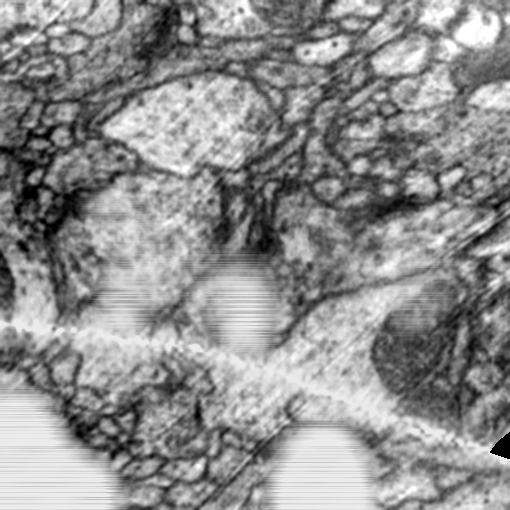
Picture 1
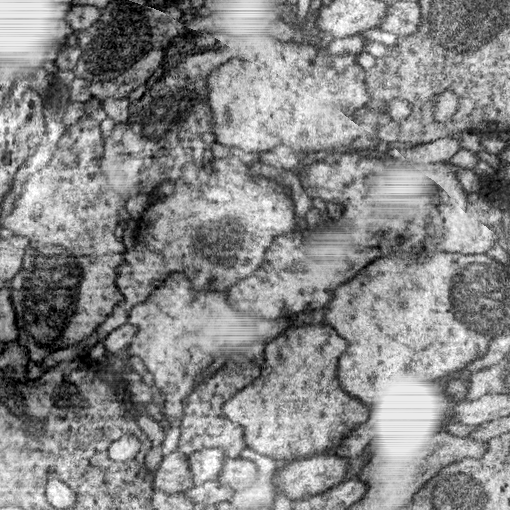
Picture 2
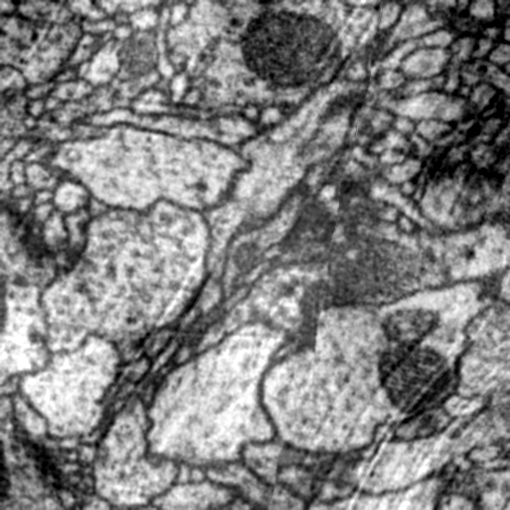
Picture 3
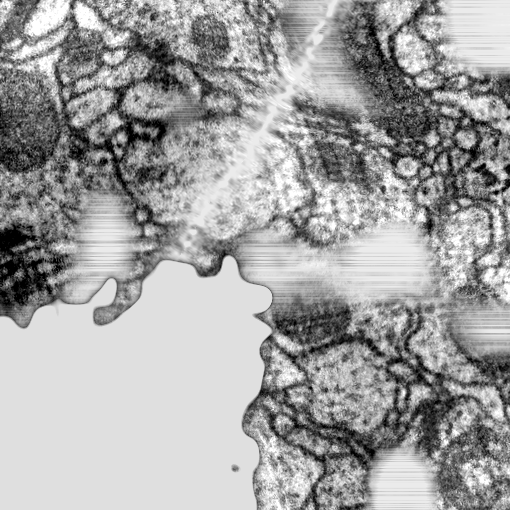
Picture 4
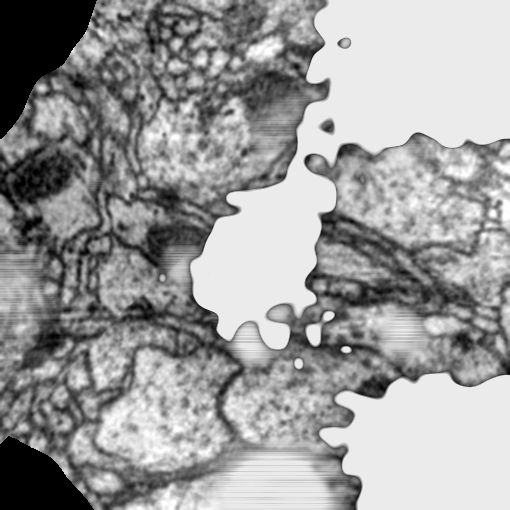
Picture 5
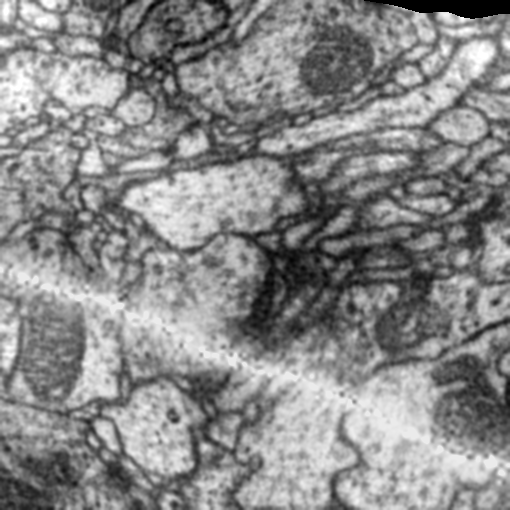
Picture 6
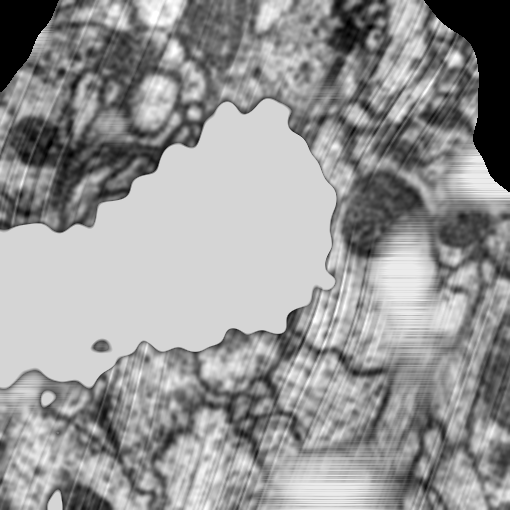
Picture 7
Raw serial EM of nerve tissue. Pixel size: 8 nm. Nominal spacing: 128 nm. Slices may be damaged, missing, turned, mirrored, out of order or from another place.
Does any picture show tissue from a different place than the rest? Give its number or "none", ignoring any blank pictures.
none

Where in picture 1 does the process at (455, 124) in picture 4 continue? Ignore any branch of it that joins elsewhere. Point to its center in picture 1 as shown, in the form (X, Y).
(45, 71)

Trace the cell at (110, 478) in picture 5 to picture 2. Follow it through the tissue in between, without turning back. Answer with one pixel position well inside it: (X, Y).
(344, 495)

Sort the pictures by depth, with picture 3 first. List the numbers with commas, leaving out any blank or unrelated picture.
3, 6, 1, 7, 2, 4, 5

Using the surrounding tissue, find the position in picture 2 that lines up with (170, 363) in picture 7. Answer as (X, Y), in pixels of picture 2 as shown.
(223, 240)

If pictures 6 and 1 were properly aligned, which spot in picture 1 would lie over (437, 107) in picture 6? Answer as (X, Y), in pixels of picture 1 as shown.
(405, 28)

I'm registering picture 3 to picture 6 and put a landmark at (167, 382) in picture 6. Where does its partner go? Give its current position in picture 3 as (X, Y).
(98, 345)

